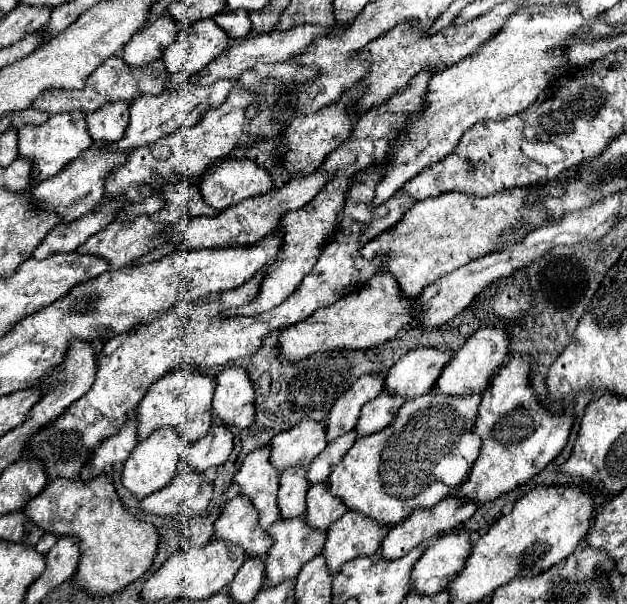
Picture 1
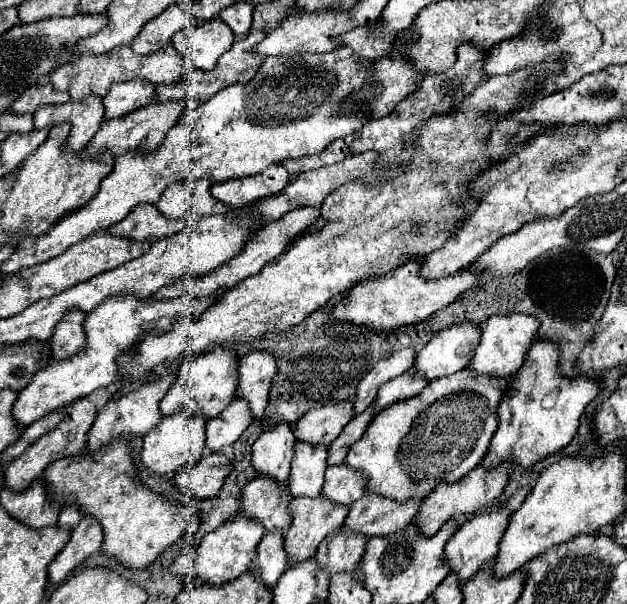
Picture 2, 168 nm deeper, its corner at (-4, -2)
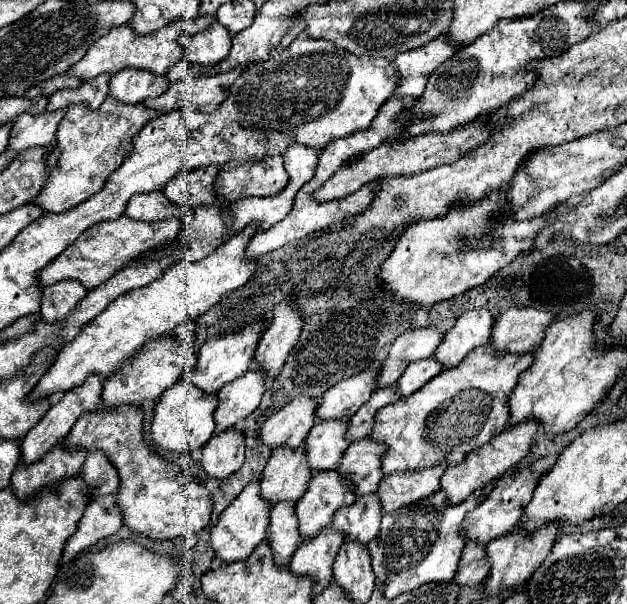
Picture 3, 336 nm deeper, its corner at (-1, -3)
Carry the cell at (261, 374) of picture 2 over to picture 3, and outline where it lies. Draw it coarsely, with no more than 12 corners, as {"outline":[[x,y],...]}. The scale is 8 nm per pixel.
{"outline":[[280,302],[254,356],[266,380],[280,374],[300,336],[294,302]]}

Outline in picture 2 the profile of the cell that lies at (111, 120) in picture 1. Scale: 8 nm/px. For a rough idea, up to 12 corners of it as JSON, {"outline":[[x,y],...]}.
{"outline":[[115,83],[103,97],[105,119],[153,99],[151,83]]}

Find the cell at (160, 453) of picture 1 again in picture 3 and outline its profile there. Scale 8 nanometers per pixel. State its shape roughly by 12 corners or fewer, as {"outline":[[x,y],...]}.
{"outline":[[178,378],[154,408],[152,442],[200,450],[214,434],[216,396]]}

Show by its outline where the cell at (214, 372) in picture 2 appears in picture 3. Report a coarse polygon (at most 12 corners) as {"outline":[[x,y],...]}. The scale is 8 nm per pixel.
{"outline":[[262,322],[214,336],[182,378],[204,394],[252,368]]}

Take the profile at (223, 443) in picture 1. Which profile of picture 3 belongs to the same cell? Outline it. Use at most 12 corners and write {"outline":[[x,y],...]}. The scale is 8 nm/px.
{"outline":[[246,372],[226,384],[214,412],[224,432],[246,420],[260,404],[264,376]]}

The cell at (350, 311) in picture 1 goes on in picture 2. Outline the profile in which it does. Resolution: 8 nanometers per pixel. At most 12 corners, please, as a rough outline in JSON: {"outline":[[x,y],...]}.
{"outline":[[421,259],[365,279],[331,317],[397,329],[431,317],[479,279],[475,265],[423,279]]}

